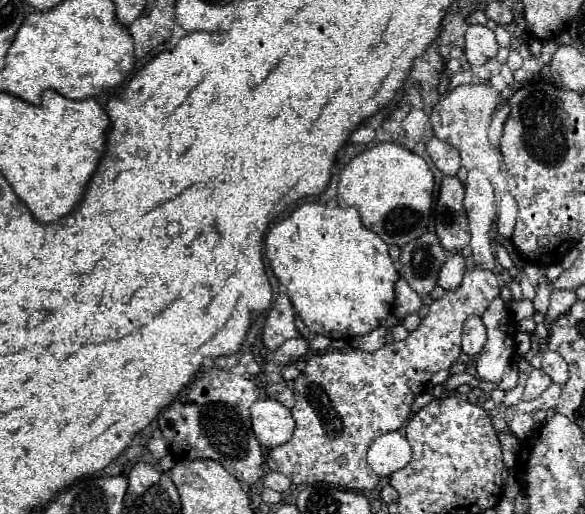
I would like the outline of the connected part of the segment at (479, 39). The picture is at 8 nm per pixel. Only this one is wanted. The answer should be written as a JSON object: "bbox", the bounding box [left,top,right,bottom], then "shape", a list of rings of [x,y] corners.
{"bbox":[464,24,498,66],"shape":[[[470,24],[464,38],[466,38],[466,60],[470,66],[482,66],[488,58],[494,58],[498,52],[494,32],[486,26]]]}

